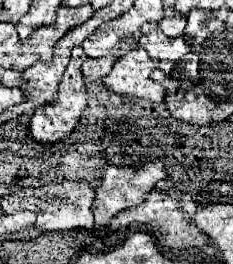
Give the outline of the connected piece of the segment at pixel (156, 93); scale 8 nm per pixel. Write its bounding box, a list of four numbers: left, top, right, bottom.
[103,48,165,104]

